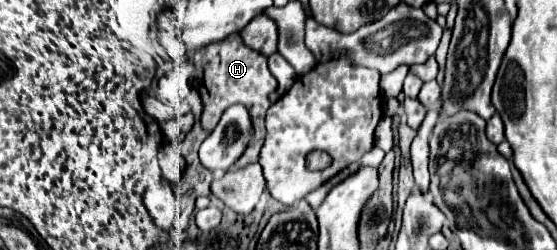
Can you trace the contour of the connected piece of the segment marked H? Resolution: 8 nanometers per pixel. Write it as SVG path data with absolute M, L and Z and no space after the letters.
M229 37L227 41L215 43L215 45L207 45L207 49L199 49L193 55L195 61L195 79L197 79L197 89L203 101L203 115L201 115L201 125L205 131L209 131L211 127L217 125L219 115L233 103L243 103L249 109L249 115L253 119L253 141L251 141L251 149L243 155L243 159L239 159L235 165L237 167L245 167L249 163L255 163L259 159L259 147L263 145L265 139L265 113L269 109L269 93L273 93L277 89L277 81L271 75L271 71L267 69L267 57L261 53L255 53L253 49L245 47L241 37Z

